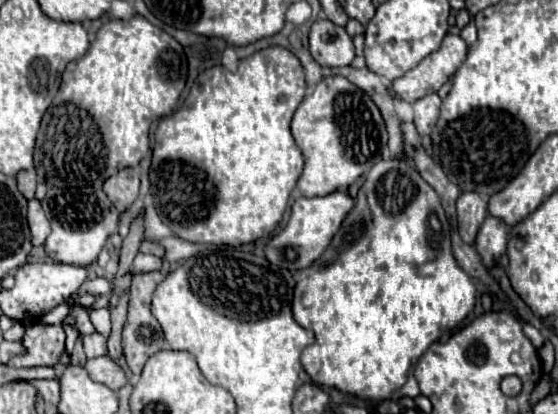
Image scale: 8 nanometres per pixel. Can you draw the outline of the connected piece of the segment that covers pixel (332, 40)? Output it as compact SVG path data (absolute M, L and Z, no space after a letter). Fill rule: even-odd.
M324 19L310 29L310 53L322 67L344 67L354 59L354 45L344 27Z

